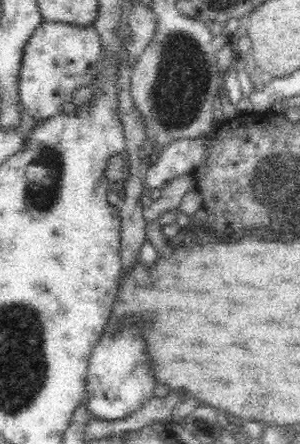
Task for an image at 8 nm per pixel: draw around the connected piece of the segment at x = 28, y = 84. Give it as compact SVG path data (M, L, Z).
M59 21L41 23L25 45L17 89L27 115L31 115L35 121L47 121L49 117L55 117L57 111L63 109L63 103L69 103L71 89L89 85L91 81L97 81L97 77L101 77L97 63L101 61L103 53L105 51L101 47L101 39L95 33L93 25L77 27Z

